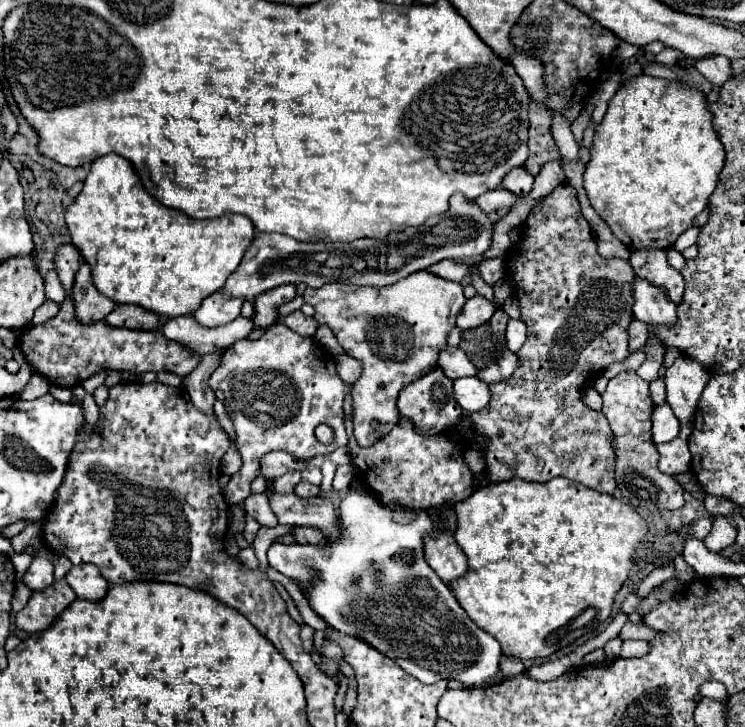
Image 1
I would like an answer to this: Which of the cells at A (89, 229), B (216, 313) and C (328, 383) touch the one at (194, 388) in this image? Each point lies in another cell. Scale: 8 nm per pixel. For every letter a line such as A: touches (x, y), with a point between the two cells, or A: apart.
A: apart
B: apart
C: touches (212, 373)

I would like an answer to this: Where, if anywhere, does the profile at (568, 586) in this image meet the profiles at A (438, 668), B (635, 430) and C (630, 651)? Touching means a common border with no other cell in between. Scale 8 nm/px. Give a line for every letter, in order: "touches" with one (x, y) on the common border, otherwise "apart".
A: touches (473, 621)
B: touches (627, 503)
C: apart

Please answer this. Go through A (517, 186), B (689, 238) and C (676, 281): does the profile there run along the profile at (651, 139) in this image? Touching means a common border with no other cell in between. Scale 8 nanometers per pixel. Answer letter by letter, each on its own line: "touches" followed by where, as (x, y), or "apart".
A: apart
B: touches (681, 234)
C: touches (649, 249)

